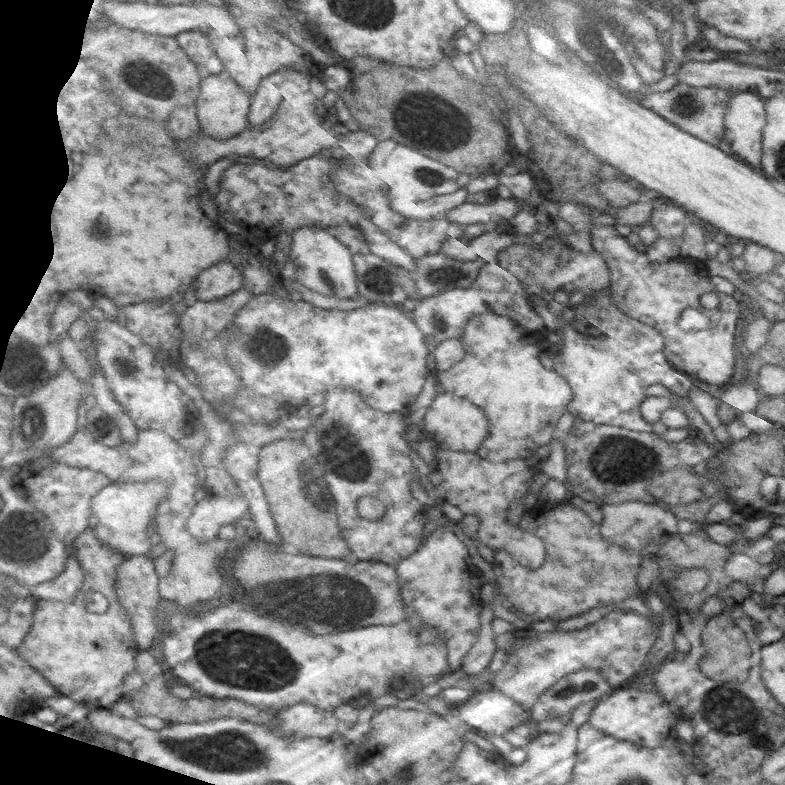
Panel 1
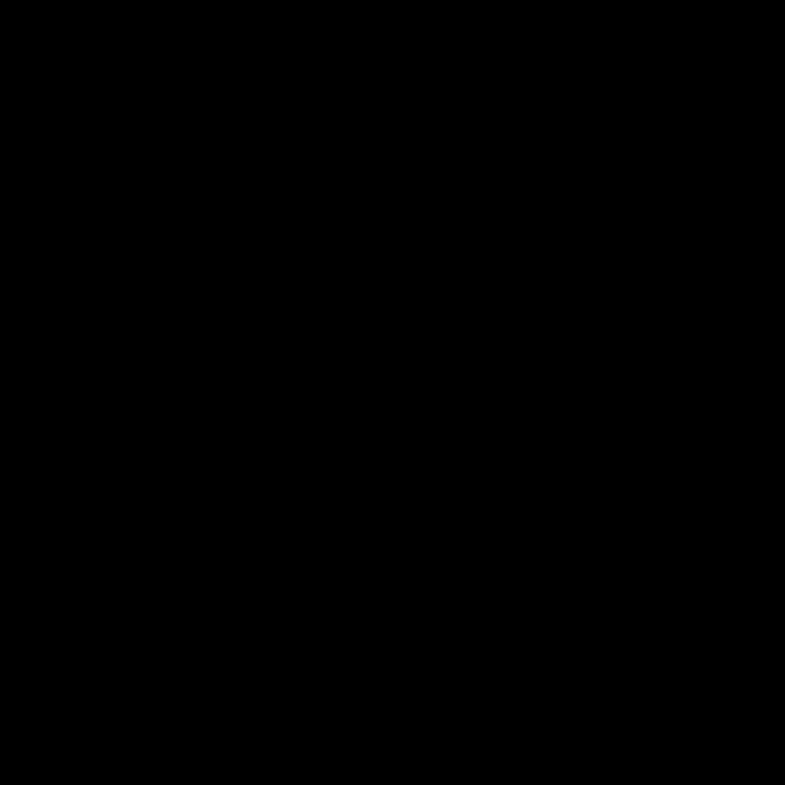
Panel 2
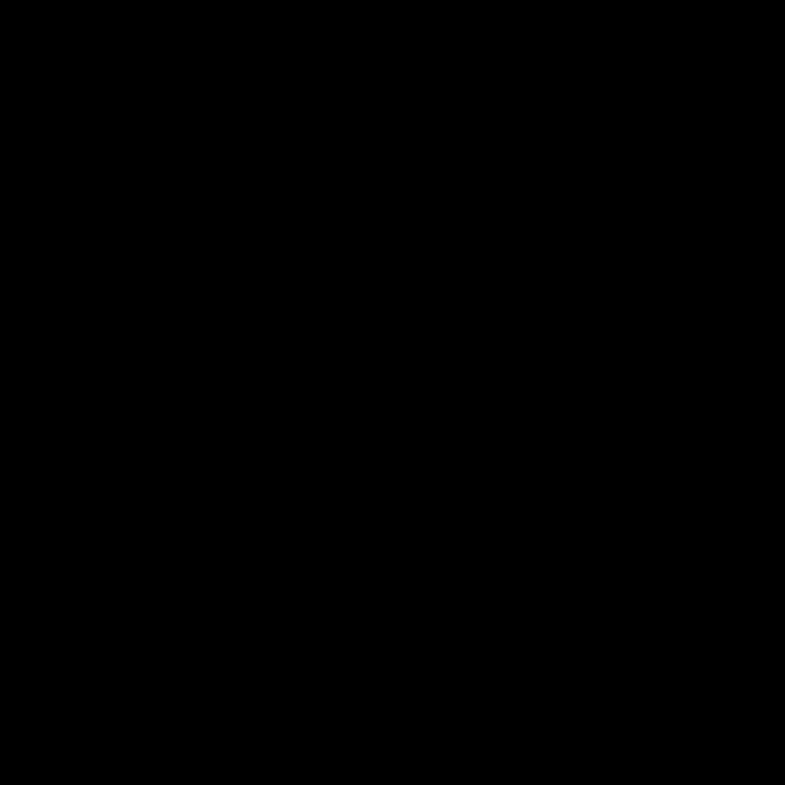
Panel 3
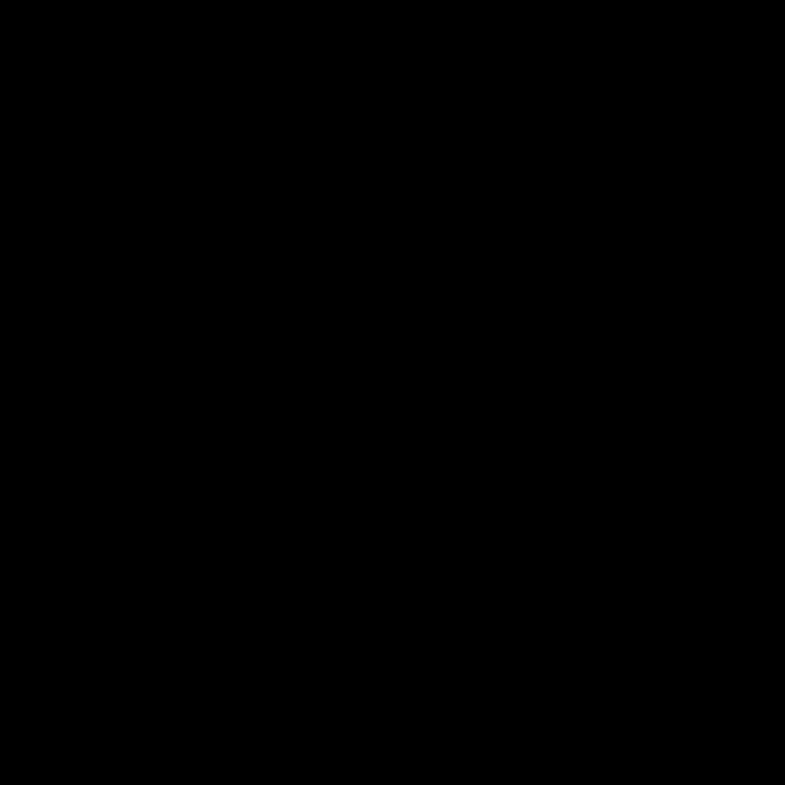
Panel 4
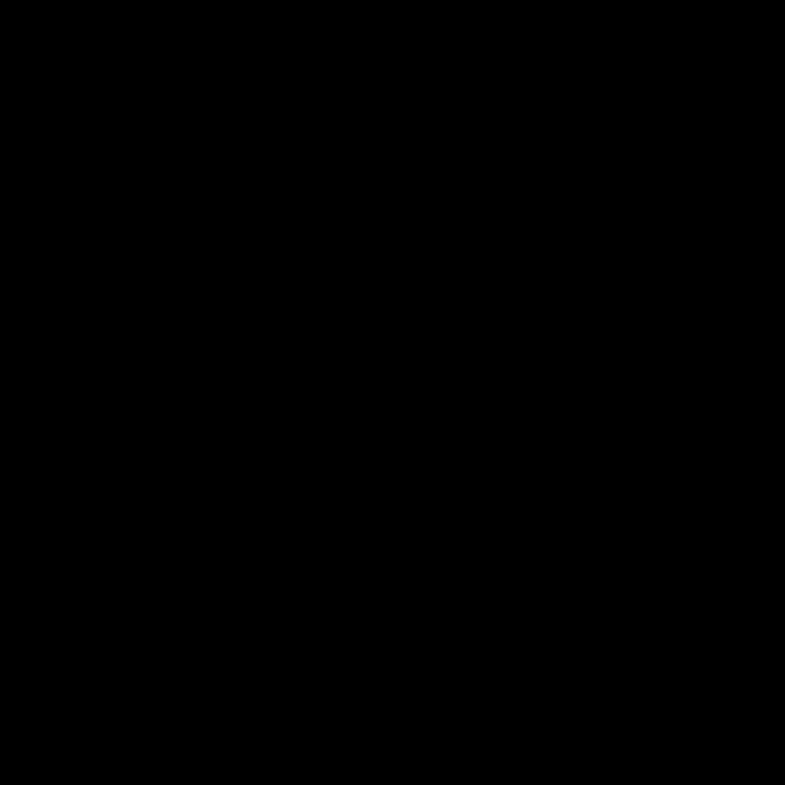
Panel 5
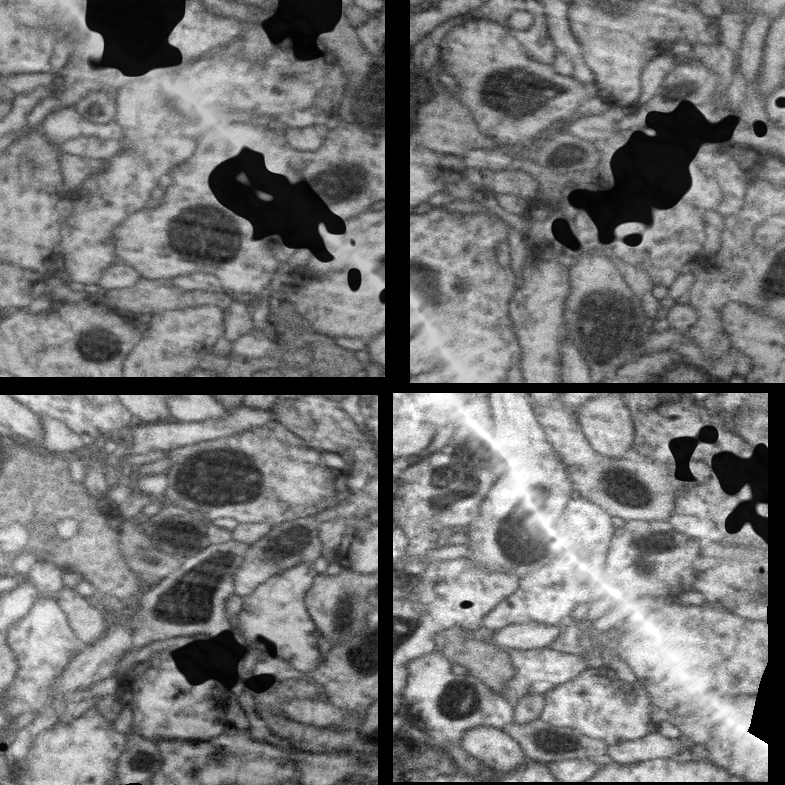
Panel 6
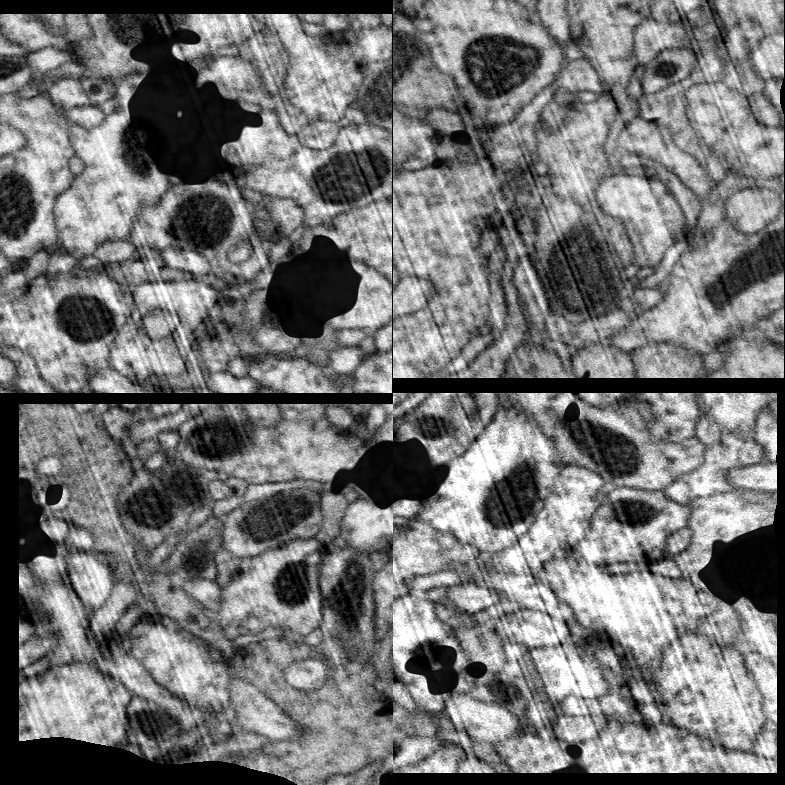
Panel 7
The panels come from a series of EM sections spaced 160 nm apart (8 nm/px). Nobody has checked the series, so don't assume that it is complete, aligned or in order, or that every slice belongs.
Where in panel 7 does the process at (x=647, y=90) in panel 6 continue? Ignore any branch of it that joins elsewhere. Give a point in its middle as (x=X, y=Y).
(x=651, y=37)

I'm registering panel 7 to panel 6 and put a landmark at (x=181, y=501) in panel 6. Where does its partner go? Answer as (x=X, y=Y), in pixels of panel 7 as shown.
(x=191, y=459)

